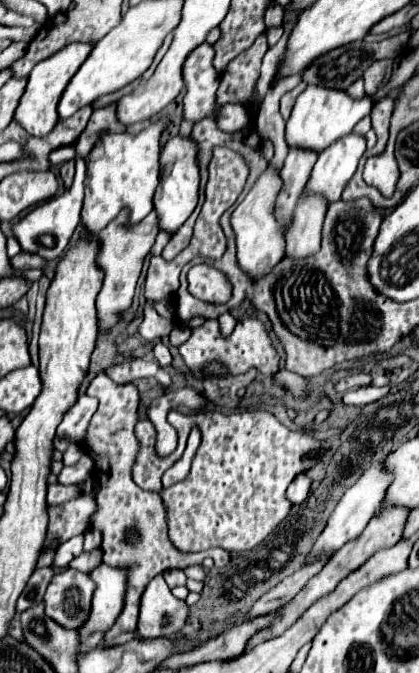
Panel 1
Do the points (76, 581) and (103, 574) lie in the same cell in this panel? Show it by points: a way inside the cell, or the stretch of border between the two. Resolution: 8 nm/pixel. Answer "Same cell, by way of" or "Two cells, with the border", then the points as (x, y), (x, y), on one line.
Two cells, with the border (77, 630), (85, 624), (86, 619), (89, 617), (92, 595), (96, 588), (96, 584), (90, 574)

